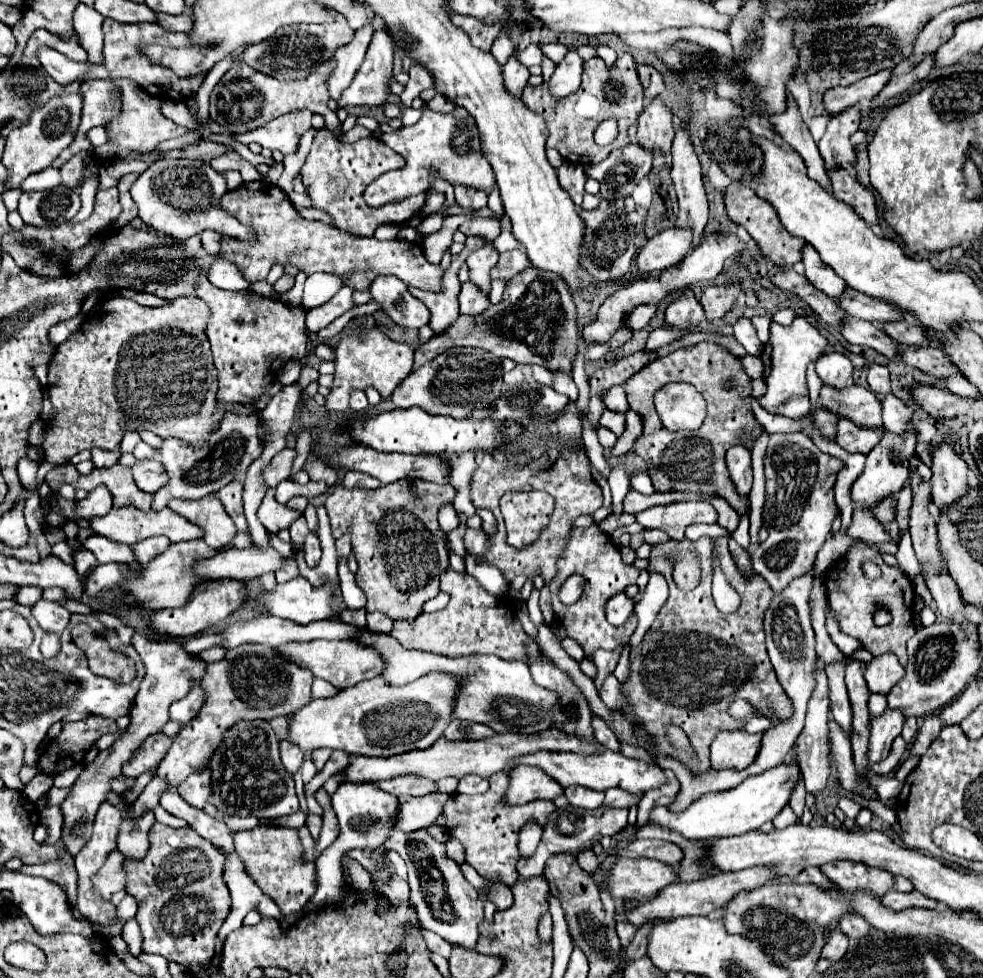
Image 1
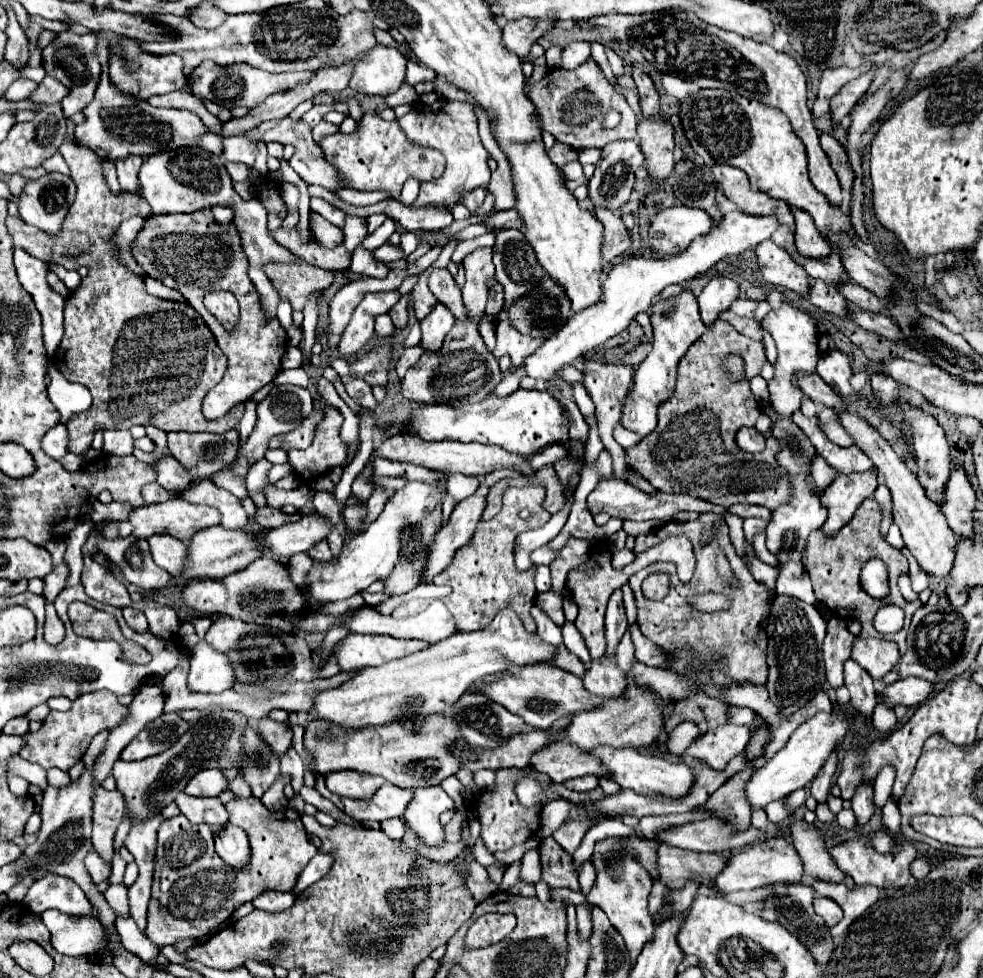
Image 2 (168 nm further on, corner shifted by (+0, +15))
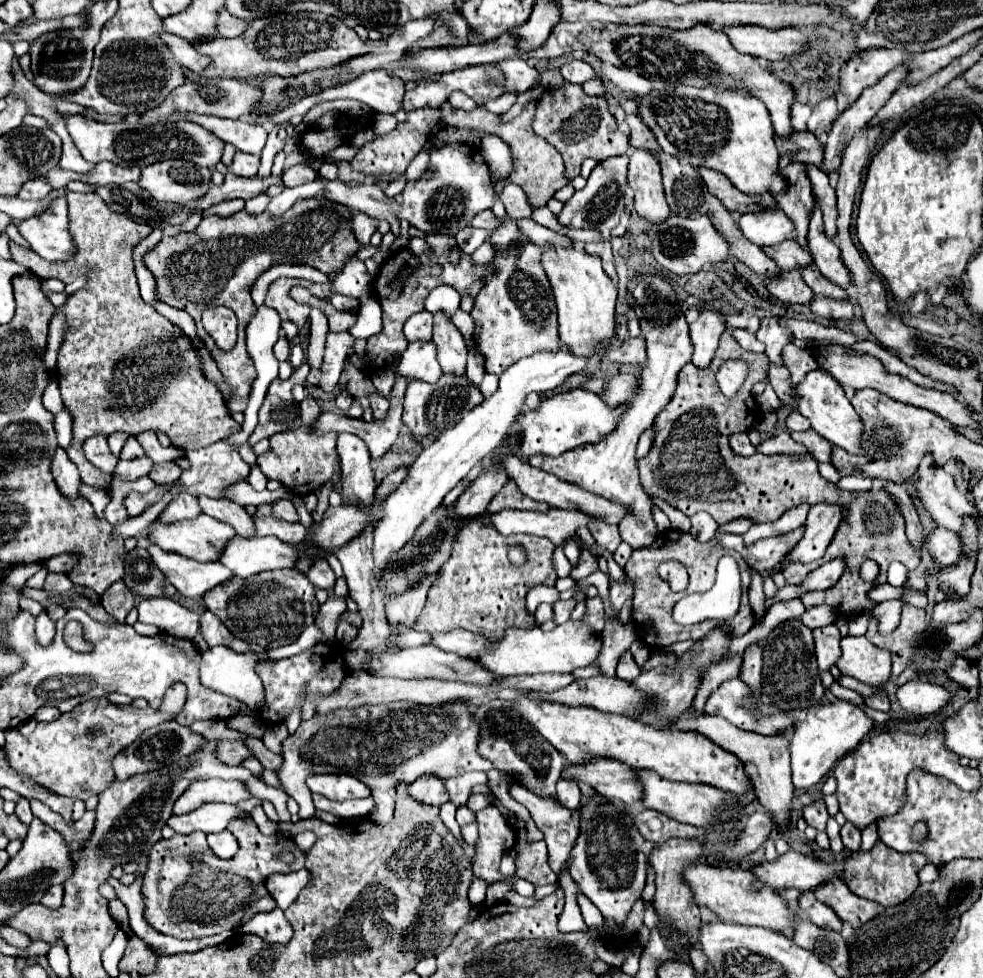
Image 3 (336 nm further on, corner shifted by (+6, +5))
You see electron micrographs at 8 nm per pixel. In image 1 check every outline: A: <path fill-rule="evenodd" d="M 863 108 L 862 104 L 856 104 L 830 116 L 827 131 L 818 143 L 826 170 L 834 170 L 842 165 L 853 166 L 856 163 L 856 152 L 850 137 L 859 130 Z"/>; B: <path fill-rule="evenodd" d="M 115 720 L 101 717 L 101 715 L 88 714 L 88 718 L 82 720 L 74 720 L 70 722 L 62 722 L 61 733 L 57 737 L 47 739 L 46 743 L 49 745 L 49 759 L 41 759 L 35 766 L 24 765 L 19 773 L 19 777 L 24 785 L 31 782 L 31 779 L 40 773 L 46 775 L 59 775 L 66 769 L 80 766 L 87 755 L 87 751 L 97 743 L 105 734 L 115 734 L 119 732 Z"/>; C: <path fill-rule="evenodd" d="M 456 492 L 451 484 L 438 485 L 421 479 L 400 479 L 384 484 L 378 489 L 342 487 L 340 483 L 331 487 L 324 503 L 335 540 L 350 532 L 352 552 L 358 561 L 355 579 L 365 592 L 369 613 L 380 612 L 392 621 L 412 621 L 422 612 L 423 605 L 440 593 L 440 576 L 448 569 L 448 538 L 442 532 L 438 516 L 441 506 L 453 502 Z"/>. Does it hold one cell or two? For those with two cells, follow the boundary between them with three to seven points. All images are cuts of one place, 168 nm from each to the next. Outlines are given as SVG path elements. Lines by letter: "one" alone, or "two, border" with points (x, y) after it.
A: one
B: one
C: one

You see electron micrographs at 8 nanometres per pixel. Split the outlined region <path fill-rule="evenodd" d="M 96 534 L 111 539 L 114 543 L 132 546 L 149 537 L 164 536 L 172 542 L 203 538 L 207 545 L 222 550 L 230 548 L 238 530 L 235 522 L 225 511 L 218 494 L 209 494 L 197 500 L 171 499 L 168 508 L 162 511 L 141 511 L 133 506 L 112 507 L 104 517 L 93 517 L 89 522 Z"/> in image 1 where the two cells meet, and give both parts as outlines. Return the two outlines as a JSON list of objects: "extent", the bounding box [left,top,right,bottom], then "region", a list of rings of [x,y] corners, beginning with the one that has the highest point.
[{"extent":[168,493,238,550],"region":[[[217,493],[197,500],[171,499],[168,509],[202,527],[203,541],[219,550],[230,548],[238,532],[235,522],[225,511]]]},{"extent":[88,506,204,546],"region":[[[133,506],[112,507],[107,515],[93,517],[88,523],[96,534],[102,535],[106,539],[111,539],[114,543],[124,543],[129,546],[156,536],[164,536],[172,542],[190,541],[204,536],[202,527],[190,523],[188,519],[168,508],[164,508],[162,511],[149,510],[145,512]]]}]

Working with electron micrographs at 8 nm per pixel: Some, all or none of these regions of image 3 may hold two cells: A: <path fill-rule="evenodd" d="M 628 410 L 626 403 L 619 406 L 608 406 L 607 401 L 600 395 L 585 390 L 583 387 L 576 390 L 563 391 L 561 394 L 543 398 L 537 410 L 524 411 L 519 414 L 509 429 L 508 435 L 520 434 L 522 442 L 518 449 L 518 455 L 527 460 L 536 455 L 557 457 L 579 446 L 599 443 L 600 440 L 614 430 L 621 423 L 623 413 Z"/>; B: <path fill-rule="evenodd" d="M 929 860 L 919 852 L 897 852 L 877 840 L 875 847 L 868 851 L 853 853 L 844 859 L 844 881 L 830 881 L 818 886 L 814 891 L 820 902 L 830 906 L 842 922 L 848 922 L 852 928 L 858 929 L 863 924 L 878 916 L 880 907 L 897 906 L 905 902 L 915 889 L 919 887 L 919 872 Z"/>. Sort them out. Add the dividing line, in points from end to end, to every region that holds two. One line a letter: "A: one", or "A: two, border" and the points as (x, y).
A: one
B: two, border (844, 880), (844, 883), (857, 895), (873, 899), (880, 906)

